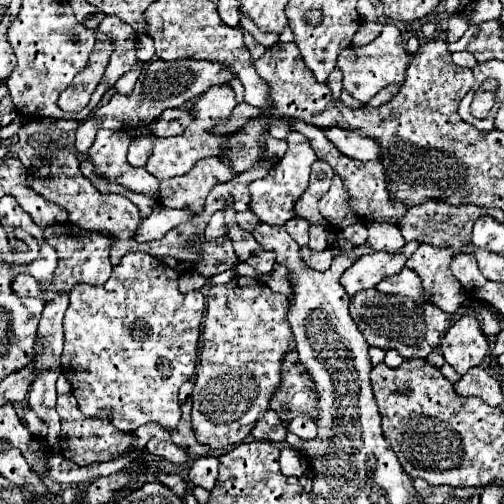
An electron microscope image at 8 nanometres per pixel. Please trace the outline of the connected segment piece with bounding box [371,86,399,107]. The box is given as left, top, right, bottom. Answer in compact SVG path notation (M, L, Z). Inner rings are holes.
M387 86L387 88L383 88L383 90L381 90L373 100L371 100L371 106L379 107L381 104L389 102L397 92L399 92L399 86Z

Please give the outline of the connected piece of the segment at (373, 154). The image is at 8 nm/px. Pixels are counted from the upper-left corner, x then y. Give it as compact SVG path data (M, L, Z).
M329 128L325 130L325 138L341 150L341 154L355 158L355 160L377 160L379 158L379 144L355 130L341 130Z

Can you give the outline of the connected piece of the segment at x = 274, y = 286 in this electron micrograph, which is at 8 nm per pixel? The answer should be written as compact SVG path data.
M275 266L275 270L271 270L269 274L269 280L267 280L267 286L275 292L281 292L281 294L287 294L289 298L293 296L291 294L291 284L287 280L287 268L285 266Z

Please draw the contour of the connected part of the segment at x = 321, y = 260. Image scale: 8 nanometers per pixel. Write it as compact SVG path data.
M303 246L301 248L303 252L303 260L311 266L311 268L317 268L317 270L327 270L331 266L331 260L333 260L333 254L331 250L323 250L323 252L311 252L309 246Z

